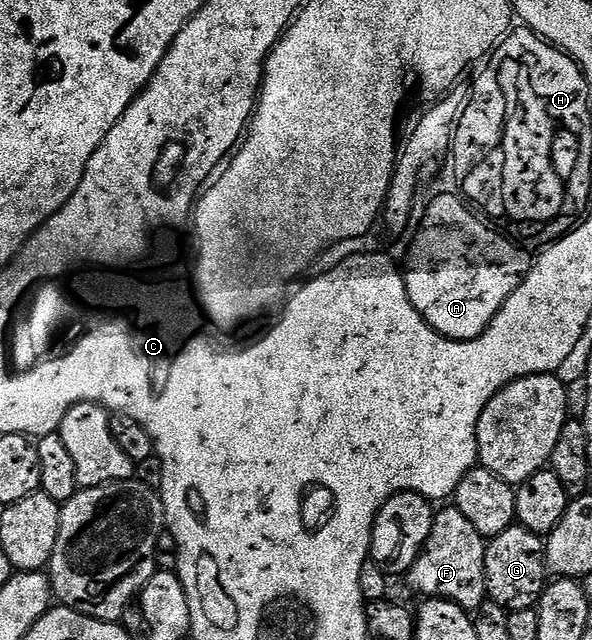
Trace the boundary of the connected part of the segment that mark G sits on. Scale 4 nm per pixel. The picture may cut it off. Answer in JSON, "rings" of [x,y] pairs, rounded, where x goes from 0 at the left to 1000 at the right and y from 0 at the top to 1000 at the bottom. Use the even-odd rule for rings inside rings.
{"rings":[[[878,820],[858,823],[819,852],[819,920],[824,934],[855,955],[905,950],[924,916],[921,842]]]}

